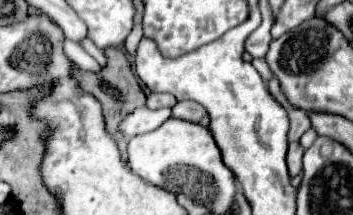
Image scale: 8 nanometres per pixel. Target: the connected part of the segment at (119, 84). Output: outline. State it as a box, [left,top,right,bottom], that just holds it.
[70,48,146,164]

